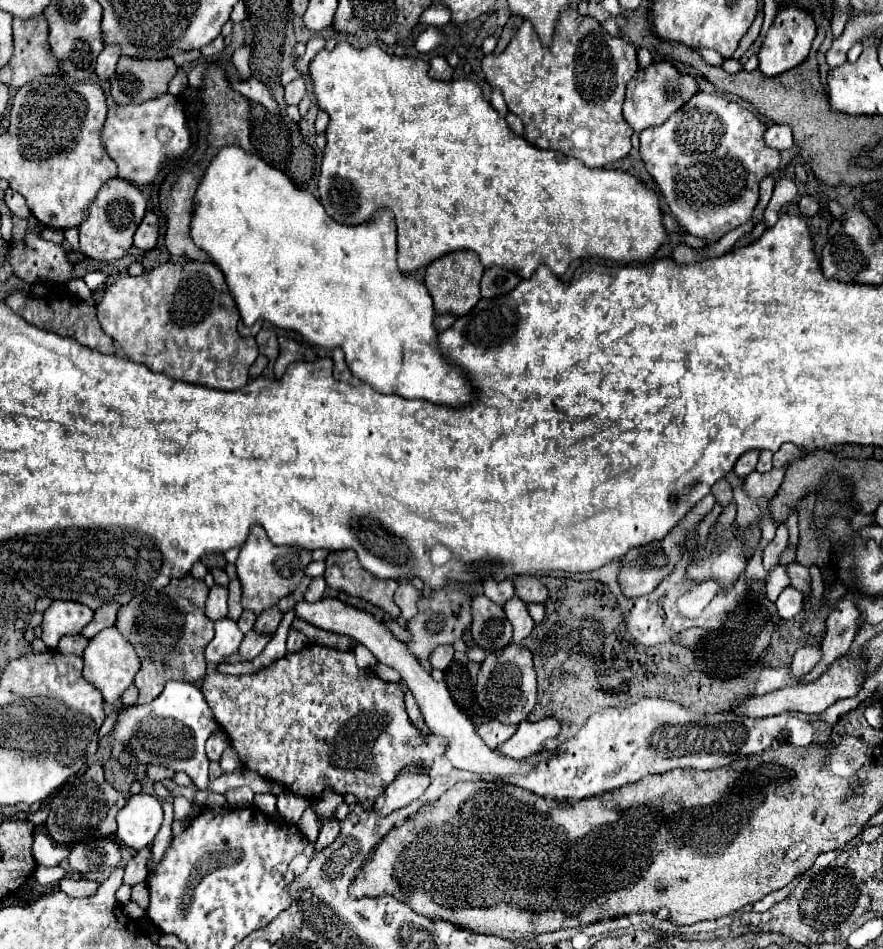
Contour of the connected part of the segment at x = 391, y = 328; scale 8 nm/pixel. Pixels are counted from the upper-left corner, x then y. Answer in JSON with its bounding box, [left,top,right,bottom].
[190,146,472,406]

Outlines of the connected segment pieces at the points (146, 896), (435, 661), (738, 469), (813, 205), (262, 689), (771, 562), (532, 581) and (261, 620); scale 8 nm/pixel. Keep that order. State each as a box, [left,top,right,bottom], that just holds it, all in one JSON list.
[[132,882,150,910],[430,644,454,670],[734,450,760,478],[798,194,820,216],[202,644,444,808],[762,524,788,574],[514,576,550,604],[254,608,282,636]]

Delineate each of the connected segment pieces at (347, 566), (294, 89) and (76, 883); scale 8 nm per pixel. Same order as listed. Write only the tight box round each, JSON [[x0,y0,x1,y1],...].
[[326,550,400,618],[286,78,306,104],[60,878,98,898]]

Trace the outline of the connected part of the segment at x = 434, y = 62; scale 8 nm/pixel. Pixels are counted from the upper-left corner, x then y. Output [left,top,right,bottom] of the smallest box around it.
[430,58,452,80]

